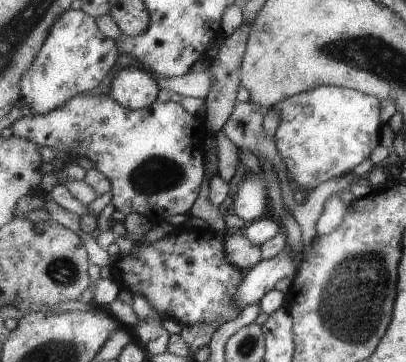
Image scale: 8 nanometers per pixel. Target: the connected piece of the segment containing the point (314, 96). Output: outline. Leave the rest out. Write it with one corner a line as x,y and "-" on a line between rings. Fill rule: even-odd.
319,86
310,91
290,95
284,101
274,105
274,111
280,116
280,126
275,132
274,141
287,173
296,188
305,192
316,189
326,181
343,177
352,169
368,159
370,154
380,145
382,133
382,101
378,97
362,93
344,86

